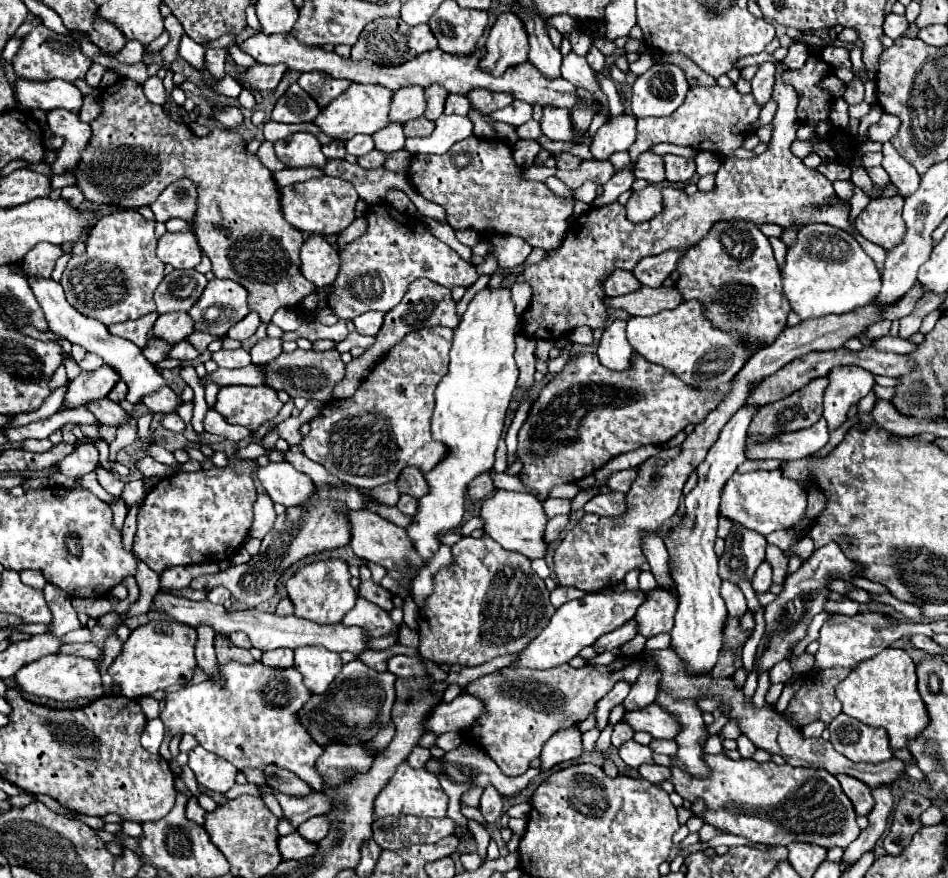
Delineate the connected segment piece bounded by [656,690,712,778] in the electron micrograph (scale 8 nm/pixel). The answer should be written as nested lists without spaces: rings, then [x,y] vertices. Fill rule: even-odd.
[[[658,690],[658,696],[656,696],[656,704],[664,710],[668,710],[668,714],[672,714],[678,724],[680,724],[680,732],[676,734],[676,744],[678,744],[678,752],[674,756],[664,756],[664,754],[656,754],[656,762],[662,764],[662,766],[680,766],[682,770],[686,770],[688,774],[692,774],[694,778],[708,778],[712,774],[710,766],[704,762],[704,744],[708,740],[708,730],[706,730],[706,724],[704,724],[704,718],[702,718],[702,710],[698,708],[698,700],[696,698],[672,698],[666,690]]]

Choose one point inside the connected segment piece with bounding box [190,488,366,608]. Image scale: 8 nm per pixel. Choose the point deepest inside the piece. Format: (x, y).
(314, 527)

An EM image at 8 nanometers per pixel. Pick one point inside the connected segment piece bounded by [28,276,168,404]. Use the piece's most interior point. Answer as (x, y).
(125, 357)

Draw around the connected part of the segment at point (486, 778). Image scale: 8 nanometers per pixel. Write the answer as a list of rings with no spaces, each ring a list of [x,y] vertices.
[[[462,744],[458,746],[456,750],[450,750],[444,754],[442,760],[438,758],[430,758],[424,766],[424,770],[428,772],[434,772],[434,776],[440,780],[444,792],[448,794],[448,814],[460,814],[460,796],[472,788],[472,786],[488,786],[488,784],[494,784],[498,788],[498,792],[508,798],[508,796],[516,796],[522,788],[526,788],[526,784],[541,773],[540,768],[529,768],[522,774],[522,776],[516,776],[516,778],[510,778],[506,774],[502,774],[502,770],[496,766],[496,762],[492,762],[492,758],[488,758],[488,754],[484,754],[484,750],[480,748],[474,748],[474,746],[468,746],[468,744]]]

